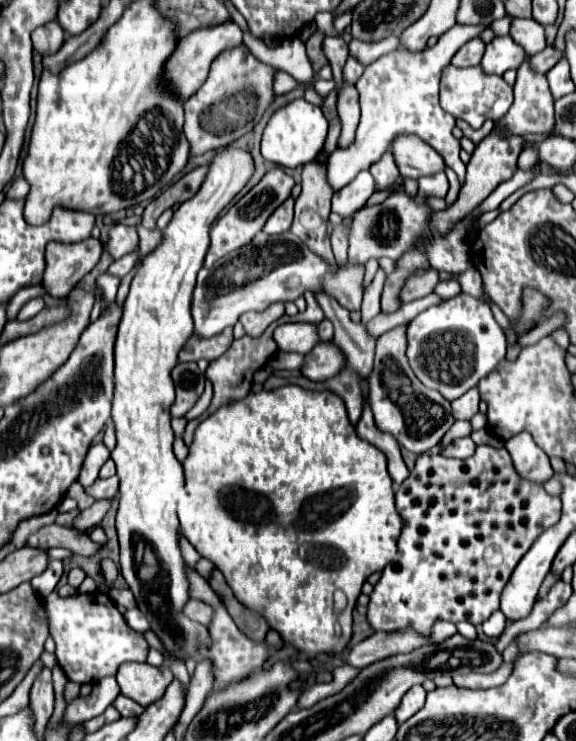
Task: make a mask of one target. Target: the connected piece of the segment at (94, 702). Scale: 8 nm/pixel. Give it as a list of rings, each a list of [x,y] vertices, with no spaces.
[[[104,677],[98,681],[98,687],[92,687],[92,693],[88,697],[74,699],[64,713],[64,719],[68,723],[82,723],[92,717],[98,717],[114,703],[114,699],[120,695],[120,687],[116,683],[116,677]]]

